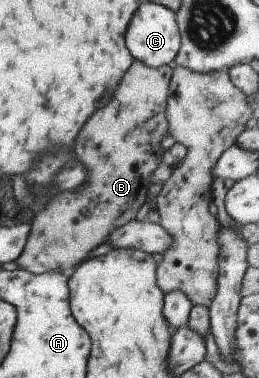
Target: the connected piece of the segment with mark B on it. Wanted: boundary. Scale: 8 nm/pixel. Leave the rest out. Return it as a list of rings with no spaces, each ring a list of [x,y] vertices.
[[[133,60],[118,81],[109,101],[97,109],[81,127],[77,141],[72,145],[72,153],[85,169],[85,183],[73,191],[60,191],[53,195],[45,205],[34,209],[31,229],[21,255],[16,259],[17,267],[29,273],[62,272],[87,259],[90,251],[104,243],[117,227],[135,220],[137,211],[147,201],[147,188],[151,175],[161,163],[164,149],[160,145],[162,138],[169,135],[167,117],[165,117],[166,99],[172,69],[168,66],[147,67]]]

